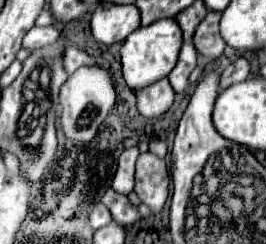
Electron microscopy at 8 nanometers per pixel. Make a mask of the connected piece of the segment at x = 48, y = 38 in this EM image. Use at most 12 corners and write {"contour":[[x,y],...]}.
{"contour":[[33,26],[21,46],[27,50],[53,44],[59,30]]}

